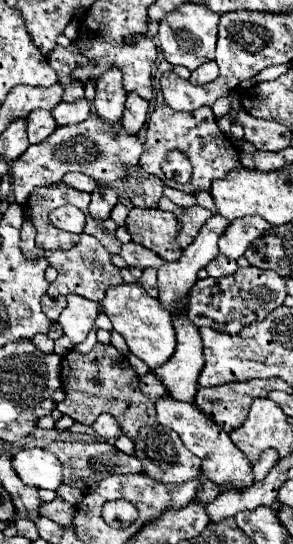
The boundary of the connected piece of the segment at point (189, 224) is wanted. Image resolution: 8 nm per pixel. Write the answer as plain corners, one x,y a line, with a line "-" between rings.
166,196
160,200
158,208
160,208
160,210
166,210
166,212
174,212
176,218
180,220
180,226
182,226
180,244
182,244
182,246
188,246
188,244
196,238
198,230
200,230
200,228
206,224
206,220
212,216
212,212
210,212
208,208
202,208
202,206
198,206
198,204
194,204
194,206
190,206
190,208
180,208
180,206
176,206
174,202
170,202

